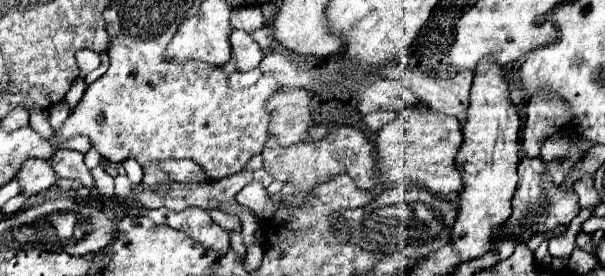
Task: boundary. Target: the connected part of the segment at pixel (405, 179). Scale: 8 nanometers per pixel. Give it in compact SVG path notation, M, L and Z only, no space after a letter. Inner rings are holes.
M442 112L430 114L408 114L396 116L388 122L376 140L378 152L378 174L382 182L396 184L396 186L420 186L428 188L436 196L450 196L458 194L462 186L460 172L454 166L456 152L462 144L462 124L454 116L446 116Z

